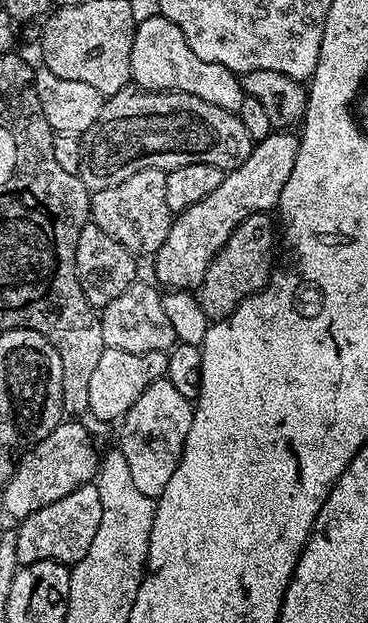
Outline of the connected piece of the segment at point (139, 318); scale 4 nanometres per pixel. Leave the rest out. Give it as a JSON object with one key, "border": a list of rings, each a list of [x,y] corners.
{"border":[[[142,281],[133,282],[129,289],[125,289],[125,293],[121,293],[121,297],[109,301],[109,305],[102,308],[99,320],[104,347],[125,349],[125,353],[138,355],[148,355],[154,351],[169,352],[175,347],[177,340],[173,333],[173,324],[165,313],[160,288],[155,287]]]}

